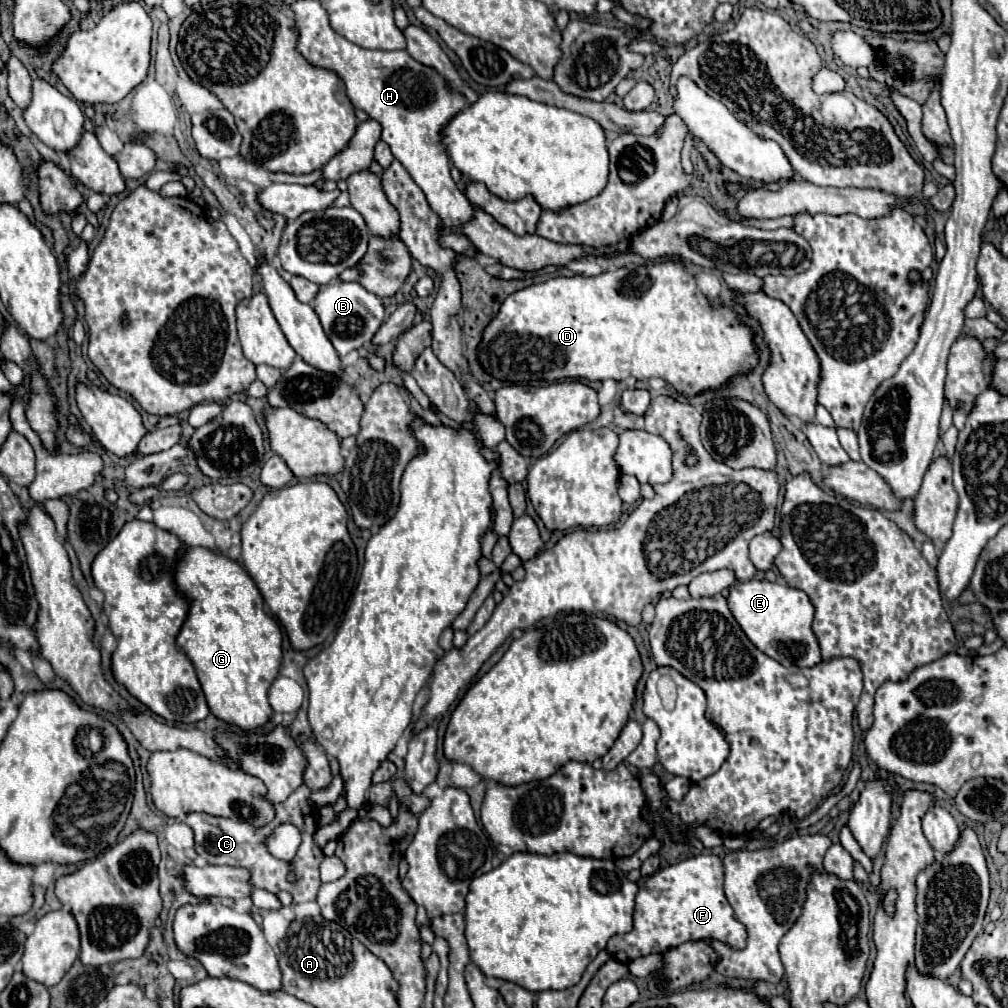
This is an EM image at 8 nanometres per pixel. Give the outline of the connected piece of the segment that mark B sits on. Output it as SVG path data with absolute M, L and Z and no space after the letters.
M333 281L319 289L317 297L313 299L313 309L319 315L319 321L323 325L325 335L333 343L335 351L339 355L347 355L353 349L369 345L375 331L379 329L385 309L381 305L381 299L373 293L369 293L361 283L357 281Z

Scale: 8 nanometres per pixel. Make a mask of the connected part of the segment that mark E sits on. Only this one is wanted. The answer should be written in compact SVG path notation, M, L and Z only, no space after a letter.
M765 579L735 583L729 587L729 607L749 641L783 667L815 667L821 663L821 649L811 629L813 605L799 589Z

